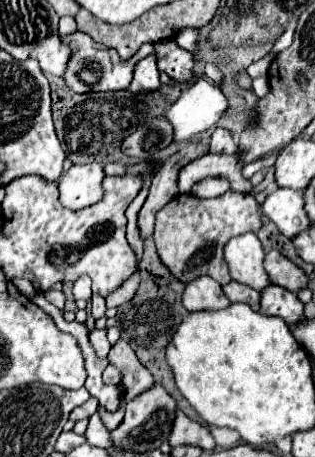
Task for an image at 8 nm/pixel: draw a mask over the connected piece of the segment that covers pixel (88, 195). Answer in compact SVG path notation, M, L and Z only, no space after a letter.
M89 163L89 165L73 165L67 173L61 175L59 193L61 205L67 209L83 209L87 205L95 205L103 199L103 165Z

